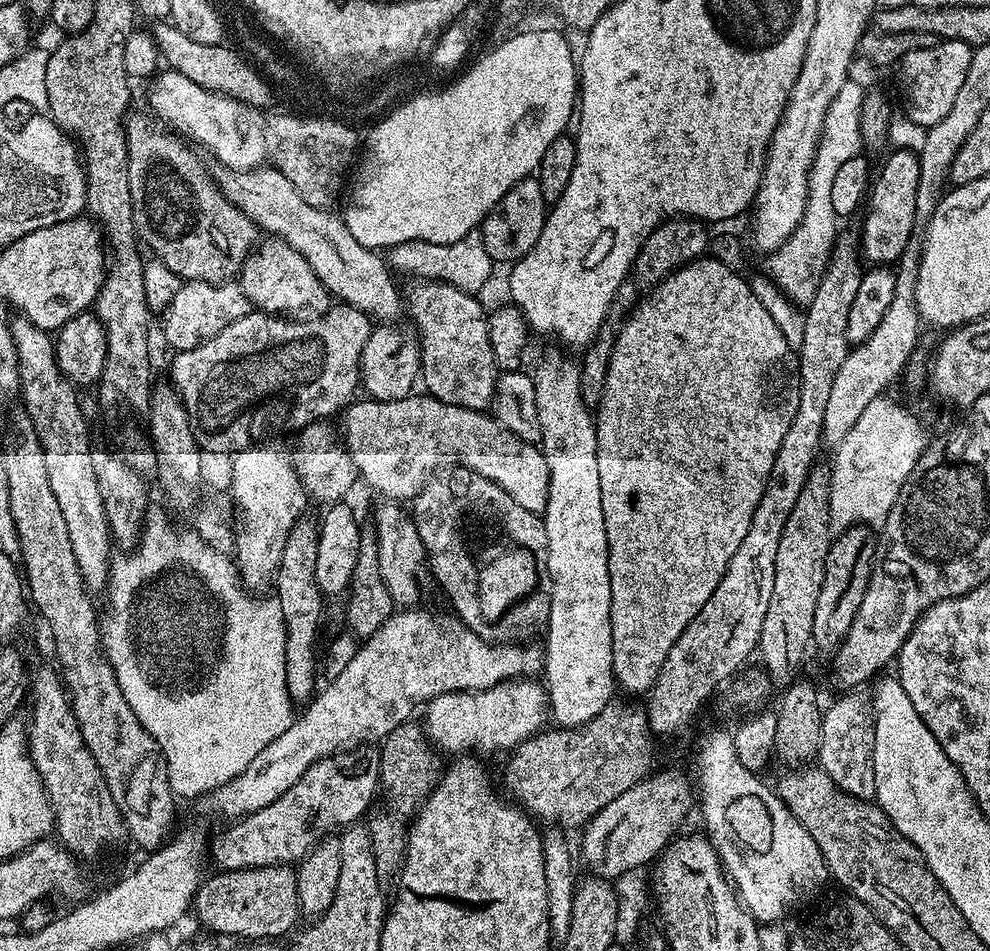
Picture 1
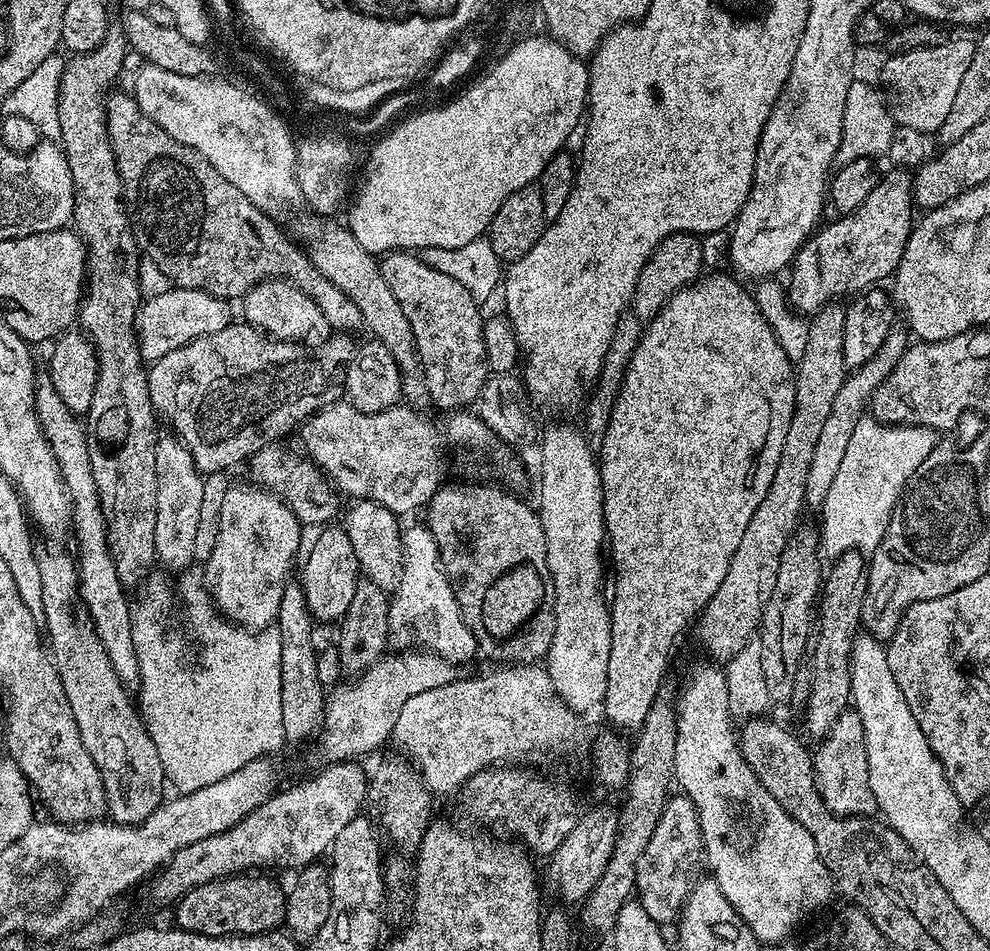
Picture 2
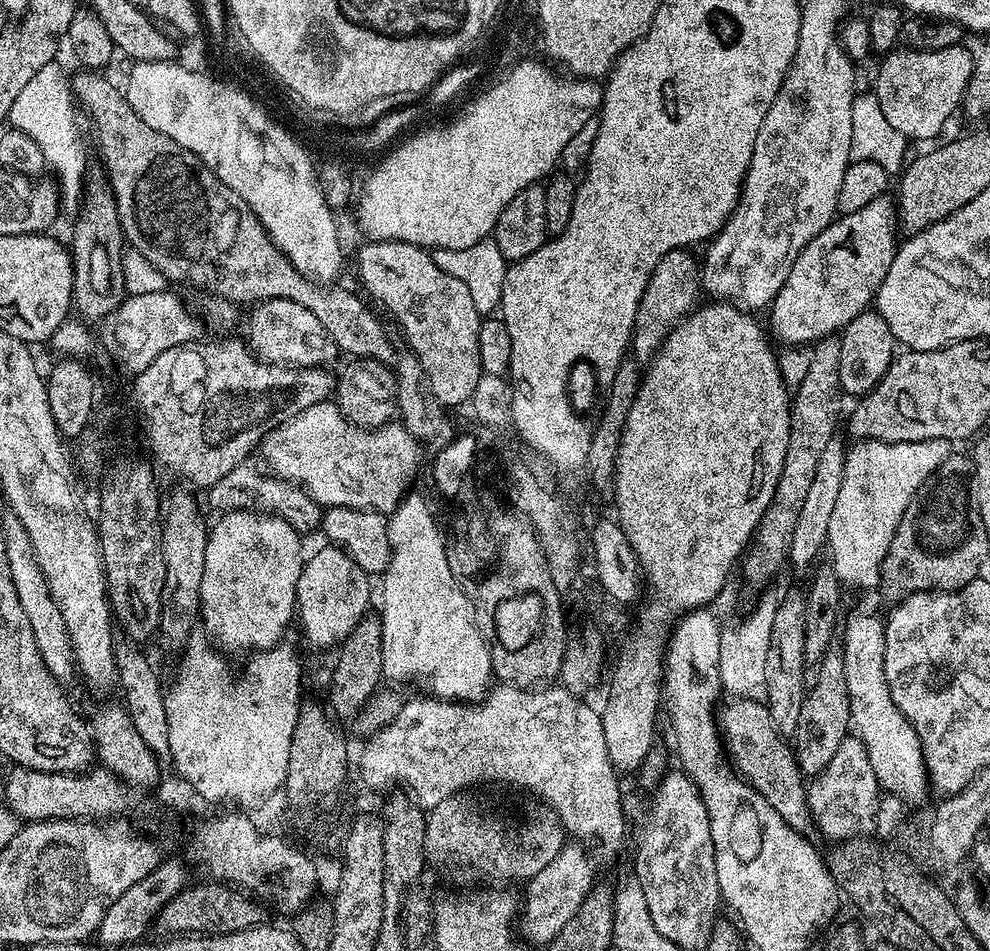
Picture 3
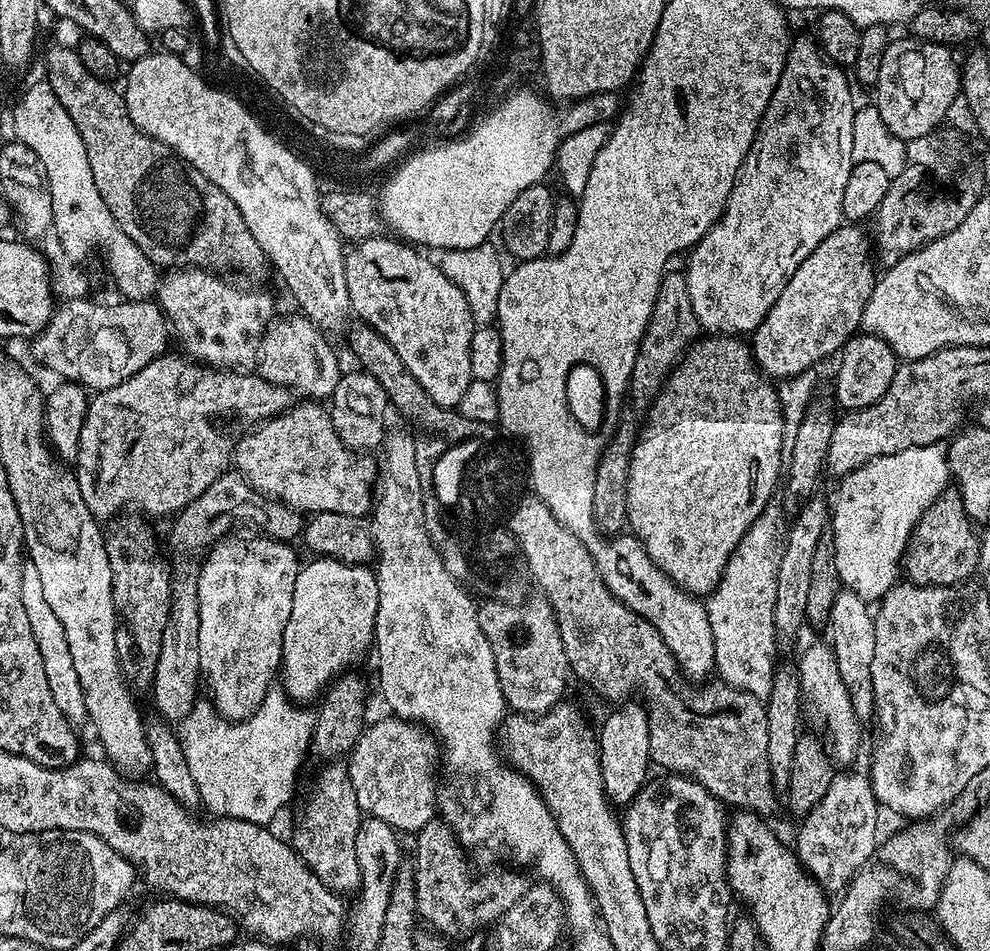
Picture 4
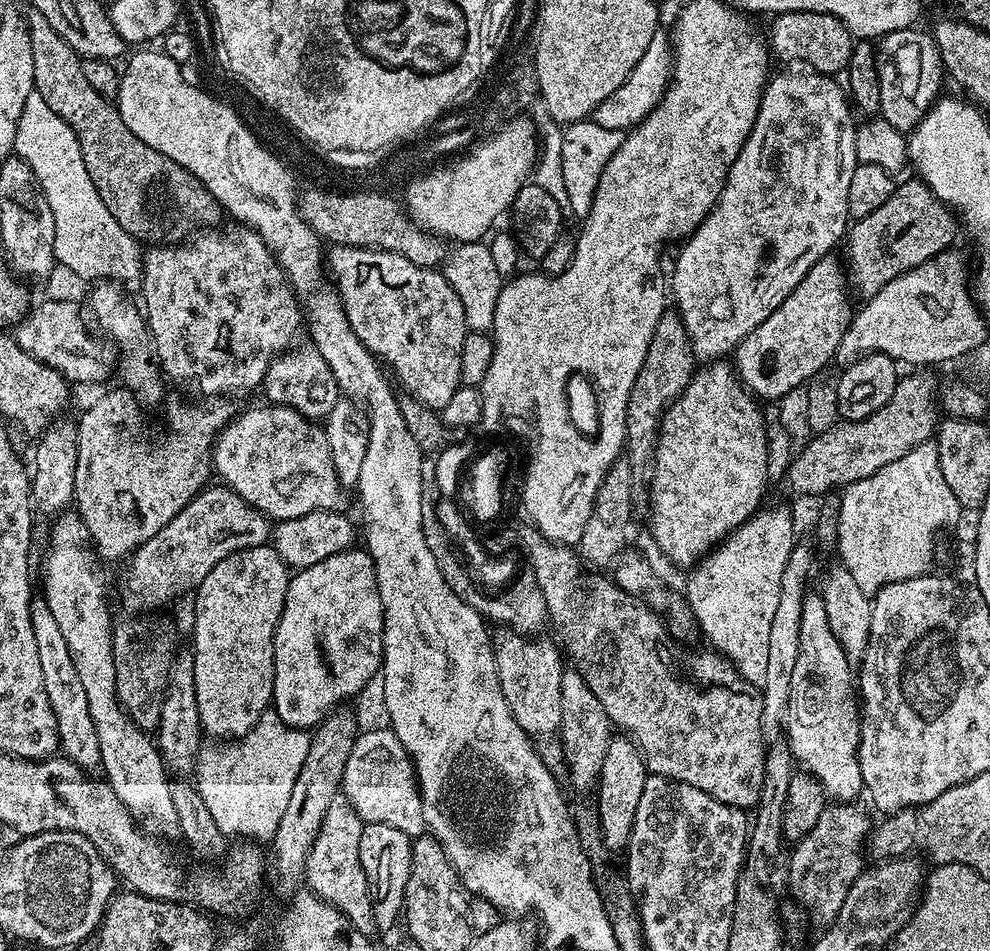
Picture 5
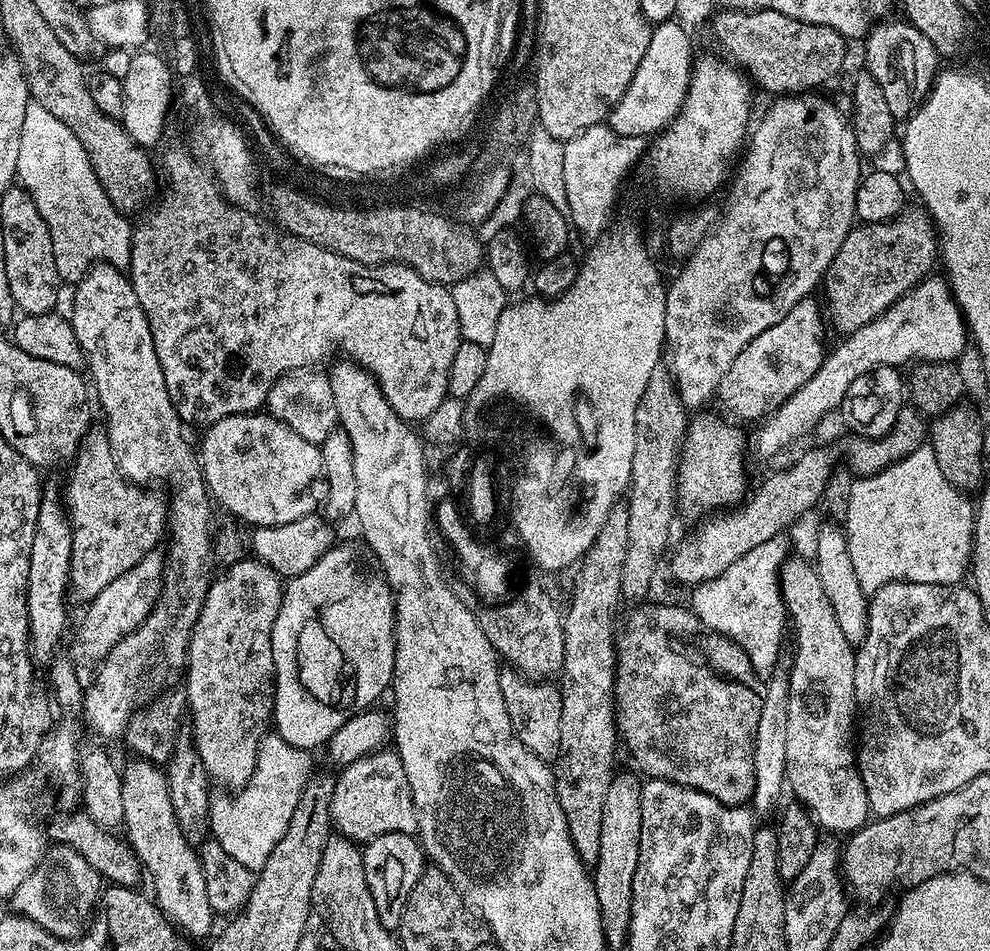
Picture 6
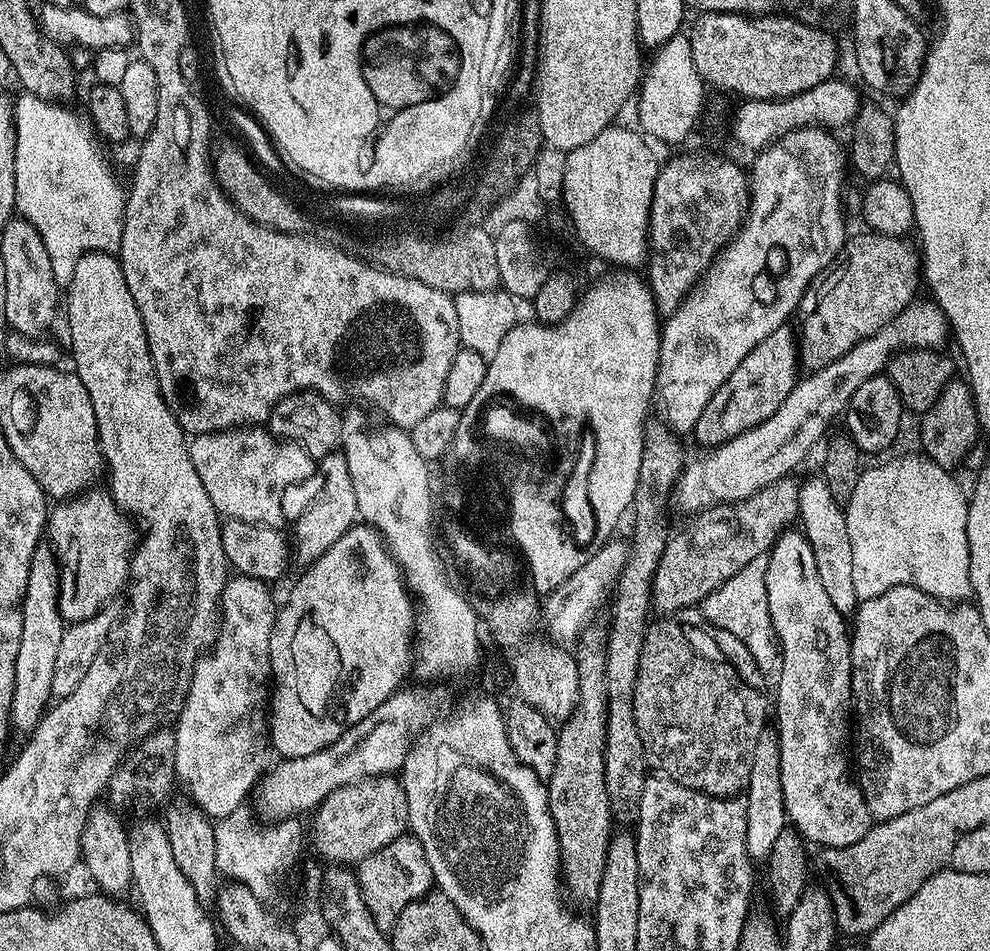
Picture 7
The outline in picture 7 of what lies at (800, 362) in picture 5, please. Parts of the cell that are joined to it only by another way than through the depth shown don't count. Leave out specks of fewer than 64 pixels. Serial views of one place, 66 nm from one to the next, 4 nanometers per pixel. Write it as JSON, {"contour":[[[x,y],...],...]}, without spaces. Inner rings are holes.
{"contour":[[[785,326],[774,330],[770,338],[762,338],[742,362],[738,362],[738,370],[718,386],[714,398],[706,402],[706,410],[702,410],[702,418],[698,418],[694,429],[694,437],[701,444],[701,449],[711,450],[735,436],[741,436],[746,430],[766,422],[782,402],[790,394],[790,390],[798,379],[798,336]]]}

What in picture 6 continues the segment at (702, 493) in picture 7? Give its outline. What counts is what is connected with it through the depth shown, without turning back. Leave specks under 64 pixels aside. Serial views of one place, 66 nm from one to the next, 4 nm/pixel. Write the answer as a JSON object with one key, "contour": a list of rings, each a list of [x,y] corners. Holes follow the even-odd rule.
{"contour":[[[929,275],[915,284],[905,296],[898,298],[898,302],[874,318],[874,322],[847,333],[841,339],[844,341],[825,355],[814,378],[803,384],[777,412],[757,427],[761,428],[756,432],[756,452],[762,459],[778,455],[783,448],[790,447],[795,440],[814,431],[827,412],[835,413],[842,398],[846,398],[846,390],[850,390],[850,382],[854,382],[854,378],[862,378],[862,374],[887,364],[904,366],[907,360],[952,362],[957,359],[955,356],[963,354],[964,347],[970,344],[968,326],[956,299],[952,297],[947,279],[937,276]]]}

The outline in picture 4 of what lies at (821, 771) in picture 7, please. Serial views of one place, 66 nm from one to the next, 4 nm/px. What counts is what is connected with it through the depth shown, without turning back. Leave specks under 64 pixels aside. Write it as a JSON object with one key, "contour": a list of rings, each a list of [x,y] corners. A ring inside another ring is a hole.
{"contour":[[[831,643],[812,644],[798,659],[800,673],[800,695],[802,697],[802,712],[812,724],[824,728],[830,755],[837,765],[848,764],[856,756],[860,748],[861,717],[856,715],[850,702],[850,694],[846,690],[846,682],[838,672],[838,662],[832,653]]]}

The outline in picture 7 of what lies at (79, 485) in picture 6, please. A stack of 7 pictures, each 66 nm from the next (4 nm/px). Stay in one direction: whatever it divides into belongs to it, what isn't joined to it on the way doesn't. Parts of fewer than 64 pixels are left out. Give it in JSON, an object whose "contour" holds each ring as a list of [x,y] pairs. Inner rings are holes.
{"contour":[[[94,489],[57,503],[49,513],[46,532],[60,566],[60,585],[64,588],[64,592],[59,592],[59,608],[95,608],[99,612],[112,596],[125,589],[131,575],[131,557],[136,545],[133,521],[117,507],[107,489]]]}

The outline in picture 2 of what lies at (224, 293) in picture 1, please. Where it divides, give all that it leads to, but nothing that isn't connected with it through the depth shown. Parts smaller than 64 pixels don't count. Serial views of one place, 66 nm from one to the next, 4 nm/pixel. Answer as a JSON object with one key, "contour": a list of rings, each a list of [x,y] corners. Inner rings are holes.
{"contour":[[[170,286],[166,294],[147,297],[136,314],[136,340],[140,344],[142,358],[146,362],[155,362],[194,339],[222,330],[234,320],[228,308],[231,308],[229,301],[221,300],[219,296],[211,296],[198,288]]]}

